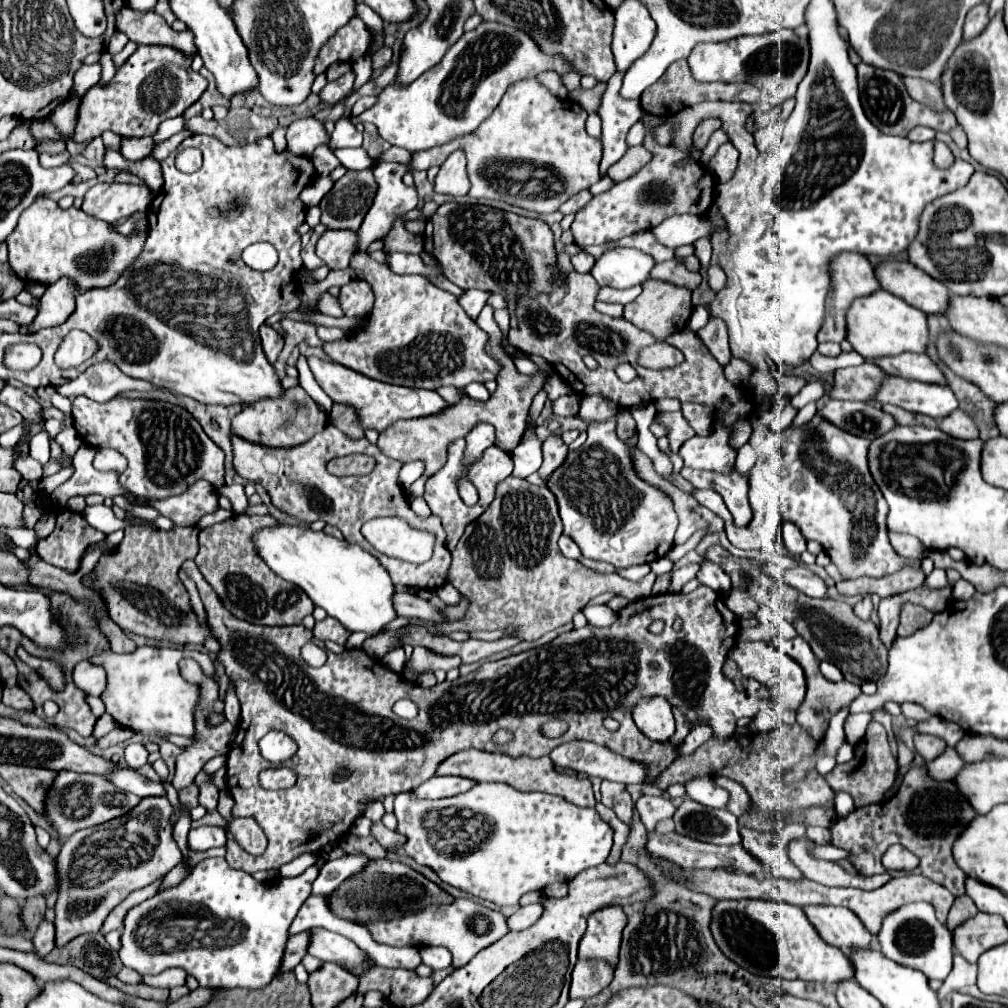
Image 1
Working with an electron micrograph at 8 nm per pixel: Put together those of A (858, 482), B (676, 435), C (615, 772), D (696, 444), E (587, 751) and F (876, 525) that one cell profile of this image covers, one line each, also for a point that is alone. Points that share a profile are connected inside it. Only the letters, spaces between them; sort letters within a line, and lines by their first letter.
A F
B
C E
D

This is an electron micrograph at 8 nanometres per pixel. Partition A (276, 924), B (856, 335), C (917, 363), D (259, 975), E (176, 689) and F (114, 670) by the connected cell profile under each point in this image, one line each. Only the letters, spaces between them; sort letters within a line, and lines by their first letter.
A D
B
C
E F

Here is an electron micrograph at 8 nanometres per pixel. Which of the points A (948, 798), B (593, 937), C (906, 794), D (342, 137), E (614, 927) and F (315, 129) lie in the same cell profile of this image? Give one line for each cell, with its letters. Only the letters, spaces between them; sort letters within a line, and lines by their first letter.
A C
B E
D
F

